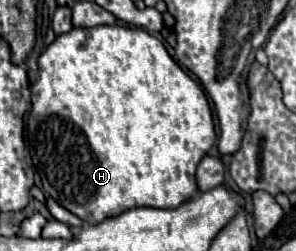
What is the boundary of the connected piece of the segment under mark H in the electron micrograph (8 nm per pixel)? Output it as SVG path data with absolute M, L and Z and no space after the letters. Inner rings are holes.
M95 26L95 28L73 28L71 32L57 36L55 42L39 56L39 80L31 86L31 104L33 108L27 120L27 146L33 156L35 170L41 176L43 190L57 204L61 204L81 220L99 224L103 222L103 218L113 218L115 214L127 212L135 206L175 208L199 192L195 180L197 166L217 140L213 114L201 86L177 66L177 62L167 54L165 46L147 30L129 28L129 26Z

